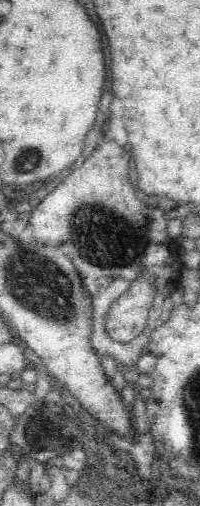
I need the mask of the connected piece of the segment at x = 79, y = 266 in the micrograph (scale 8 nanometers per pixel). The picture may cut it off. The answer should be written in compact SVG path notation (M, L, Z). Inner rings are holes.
M115 140L95 147L80 168L49 192L30 214L33 240L59 246L71 260L89 291L93 304L91 345L97 357L112 356L117 363L136 364L141 349L148 346L153 331L160 327L174 309L171 292L181 286L180 244L171 240L165 212L151 208L135 194L129 178L131 156ZM139 274L147 274L154 284L154 300L147 326L133 341L115 342L105 331L105 316L114 301L125 292Z

